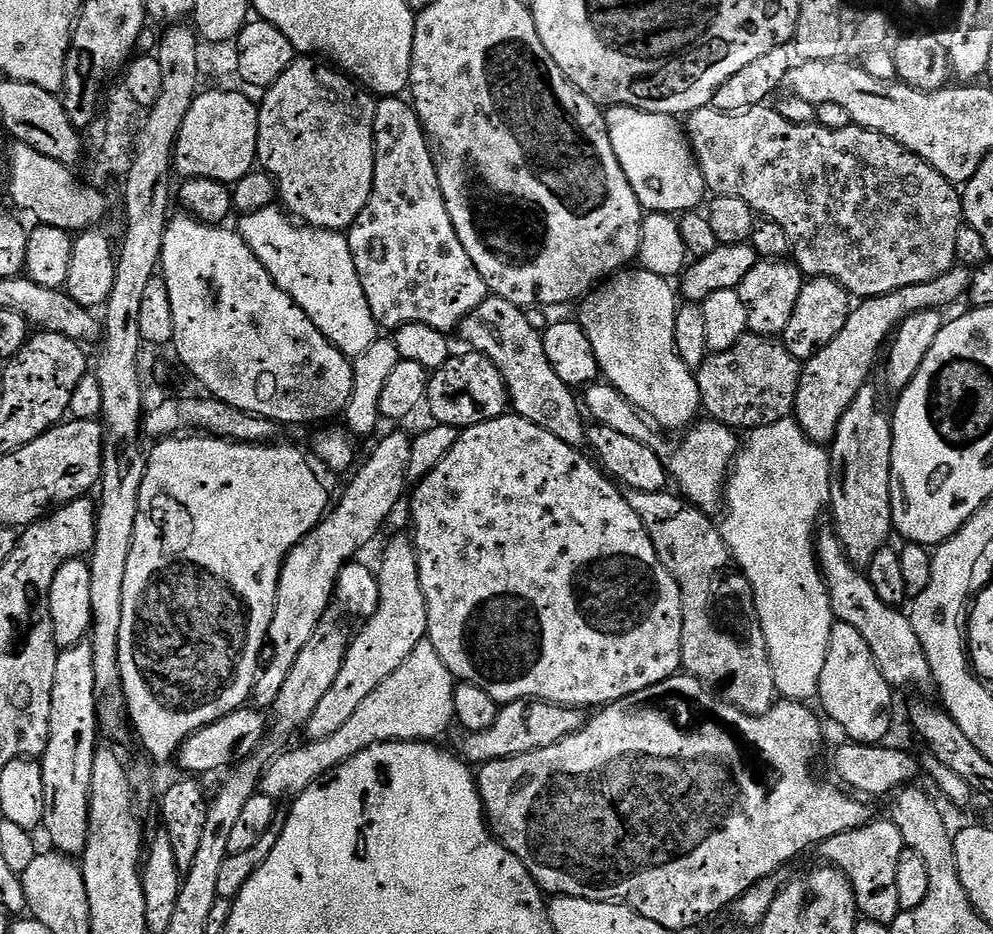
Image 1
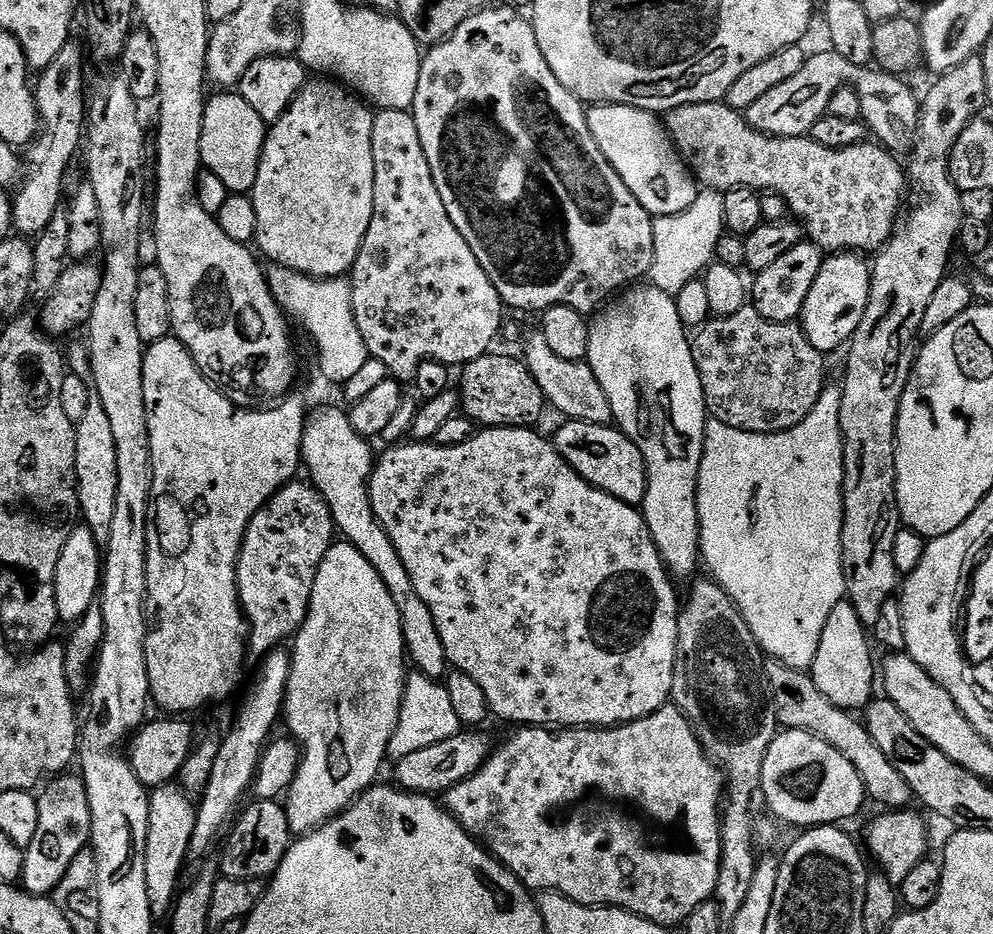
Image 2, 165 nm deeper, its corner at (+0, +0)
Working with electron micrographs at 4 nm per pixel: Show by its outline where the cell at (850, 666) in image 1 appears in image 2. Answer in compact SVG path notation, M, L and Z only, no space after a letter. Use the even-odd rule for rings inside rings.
M847 598L840 600L838 606L830 610L826 626L822 626L822 642L818 642L818 654L810 669L818 690L822 690L822 694L826 694L834 706L863 710L872 703L872 687L878 684L878 668L872 665L871 647L869 629L865 628L862 618L858 618L858 610L854 610Z

